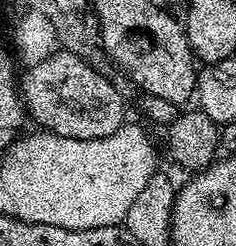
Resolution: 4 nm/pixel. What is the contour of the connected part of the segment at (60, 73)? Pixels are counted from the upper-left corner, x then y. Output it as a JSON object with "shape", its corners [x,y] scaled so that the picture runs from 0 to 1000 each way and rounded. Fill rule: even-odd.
{"shape":[[[271,199],[110,276],[76,325],[72,366],[110,463],[127,480],[136,467],[178,528],[225,549],[377,573],[411,557],[462,557],[530,500],[530,407],[496,386],[496,366],[360,244]]]}

